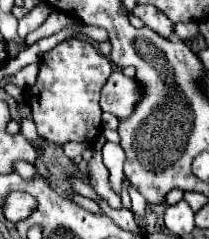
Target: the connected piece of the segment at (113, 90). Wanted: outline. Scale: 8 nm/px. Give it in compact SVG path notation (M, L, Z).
M119 69L111 73L103 91L101 91L101 109L113 113L115 117L129 117L135 109L135 103L141 97L141 89L135 79L125 77Z

